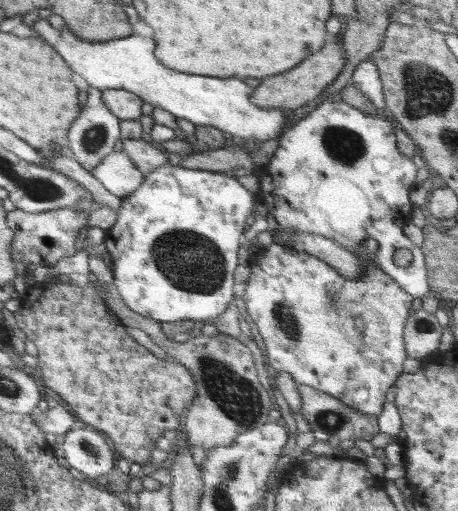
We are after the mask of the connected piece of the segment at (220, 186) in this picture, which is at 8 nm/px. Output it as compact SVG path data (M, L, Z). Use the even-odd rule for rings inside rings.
M162 165L144 177L143 183L131 194L121 199L120 208L117 210L115 224L105 230L103 243L110 251L113 258L113 272L111 280L122 297L124 304L134 312L147 316L160 323L178 322L179 320L208 321L220 316L228 308L232 300L232 286L234 286L234 268L238 266L238 248L240 248L240 236L246 226L246 216L251 214L254 206L254 196L242 188L234 178L220 174L216 171L208 171L194 168L182 168L179 165Z

